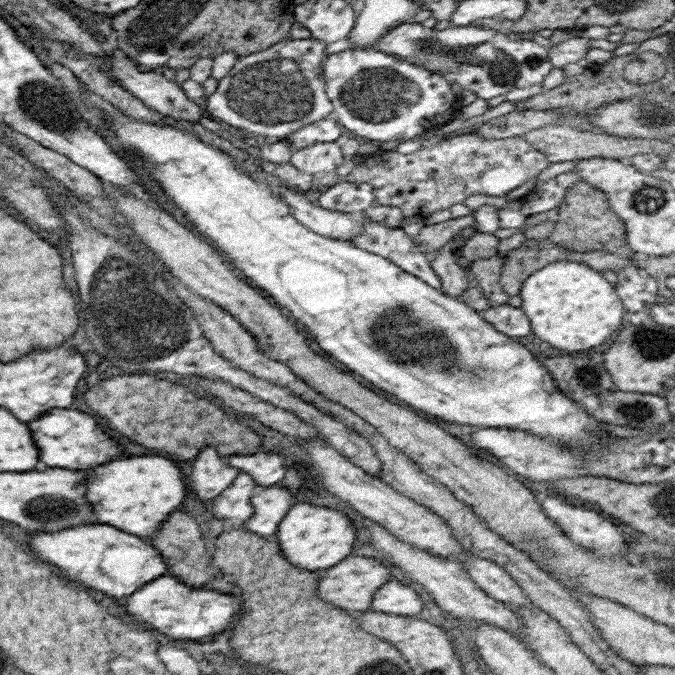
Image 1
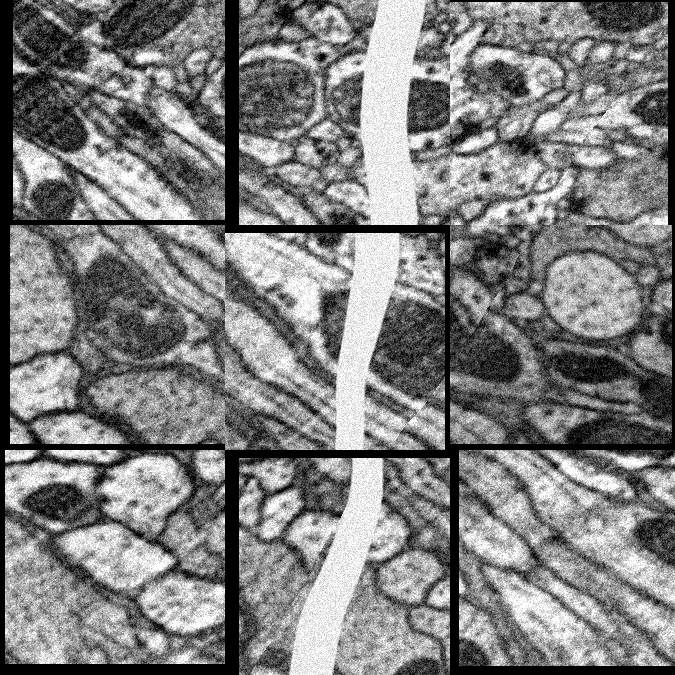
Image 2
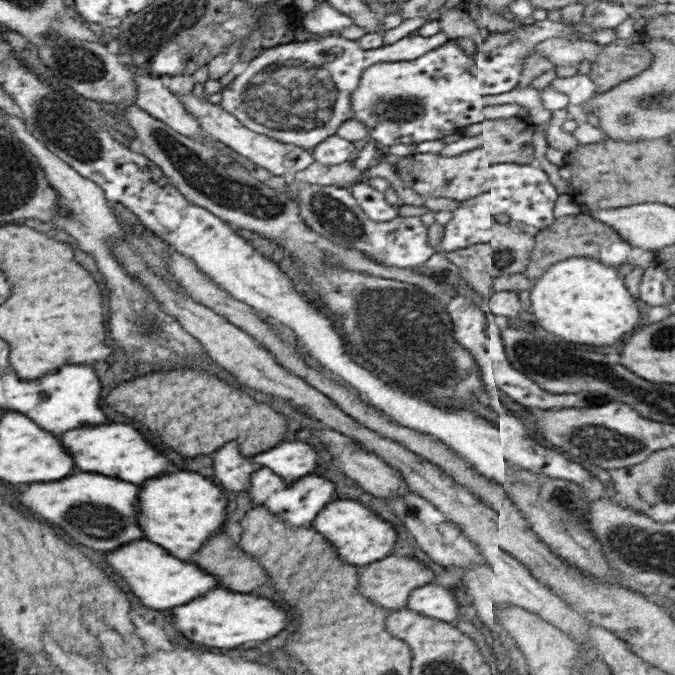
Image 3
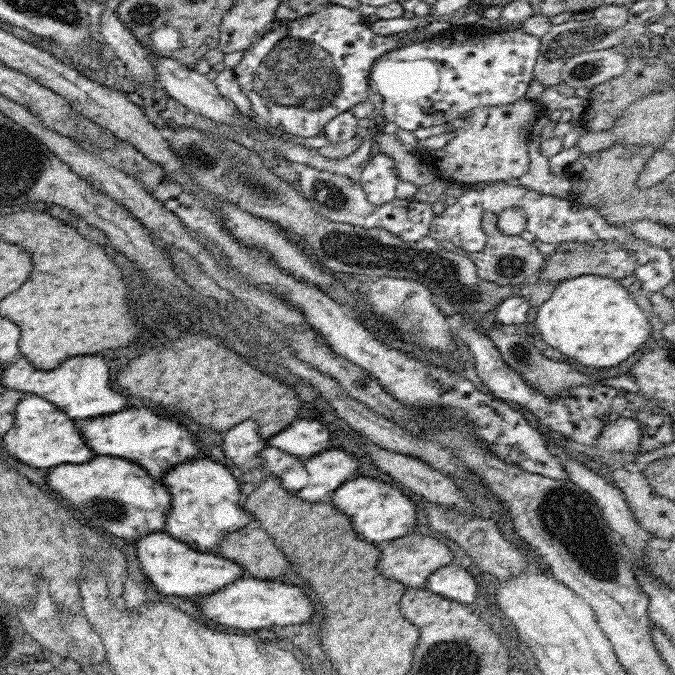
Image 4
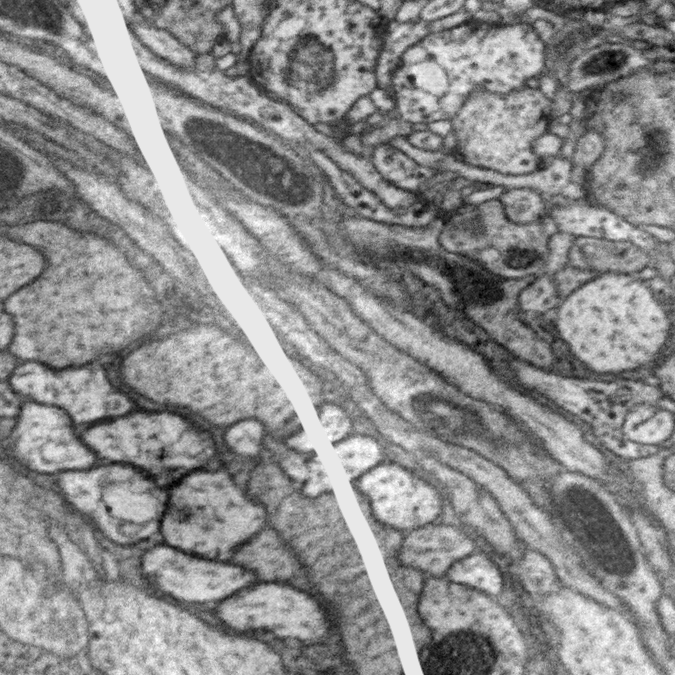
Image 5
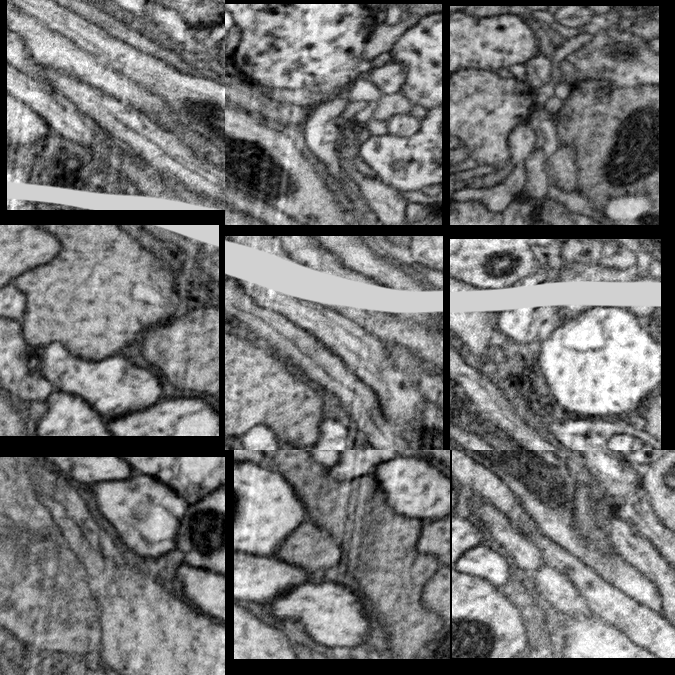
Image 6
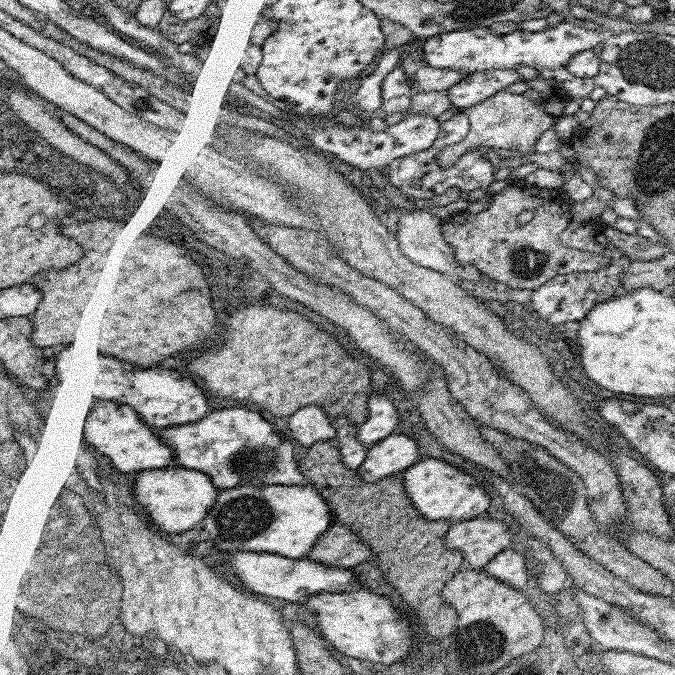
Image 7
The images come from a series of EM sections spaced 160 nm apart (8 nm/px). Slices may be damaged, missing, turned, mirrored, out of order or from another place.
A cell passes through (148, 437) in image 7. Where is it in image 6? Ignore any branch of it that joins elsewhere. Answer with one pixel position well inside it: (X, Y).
(72, 426)

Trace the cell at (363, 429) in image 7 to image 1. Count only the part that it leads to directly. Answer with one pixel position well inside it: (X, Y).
(266, 469)

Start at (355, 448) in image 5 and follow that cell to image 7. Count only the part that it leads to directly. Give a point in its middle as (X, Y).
(395, 453)

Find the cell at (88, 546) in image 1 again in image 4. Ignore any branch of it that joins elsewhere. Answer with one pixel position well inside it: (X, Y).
(174, 570)

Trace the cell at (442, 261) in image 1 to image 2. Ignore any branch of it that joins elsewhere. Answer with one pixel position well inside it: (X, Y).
(467, 289)

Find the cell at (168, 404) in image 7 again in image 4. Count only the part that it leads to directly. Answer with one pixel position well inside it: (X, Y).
(81, 386)

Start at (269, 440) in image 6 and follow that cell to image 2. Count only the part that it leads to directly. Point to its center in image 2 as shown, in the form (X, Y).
(210, 464)

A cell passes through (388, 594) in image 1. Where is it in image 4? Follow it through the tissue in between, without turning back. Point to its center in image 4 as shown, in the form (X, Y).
(455, 583)

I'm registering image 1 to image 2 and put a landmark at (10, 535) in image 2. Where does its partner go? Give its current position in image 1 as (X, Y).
(26, 539)

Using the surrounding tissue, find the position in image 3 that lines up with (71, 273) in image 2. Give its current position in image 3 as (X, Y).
(84, 285)

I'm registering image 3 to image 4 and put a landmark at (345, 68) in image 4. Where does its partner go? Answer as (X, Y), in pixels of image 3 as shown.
(345, 81)

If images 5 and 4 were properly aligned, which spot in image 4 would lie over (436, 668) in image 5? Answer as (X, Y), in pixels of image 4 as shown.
(429, 671)

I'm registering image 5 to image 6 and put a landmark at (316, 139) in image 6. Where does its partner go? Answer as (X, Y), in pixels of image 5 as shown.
(332, 145)

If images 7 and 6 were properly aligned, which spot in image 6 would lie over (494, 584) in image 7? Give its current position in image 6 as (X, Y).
(482, 573)

